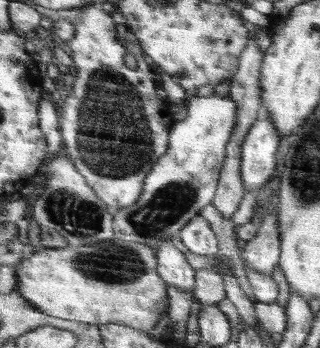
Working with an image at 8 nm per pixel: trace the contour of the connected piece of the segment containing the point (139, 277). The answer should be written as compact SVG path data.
M116 238L81 248L45 248L35 251L30 259L20 261L17 265L17 277L16 290L24 294L43 314L55 318L99 326L116 323L149 332L157 328L160 317L168 315L167 284L160 277L157 251L142 242L125 242Z

